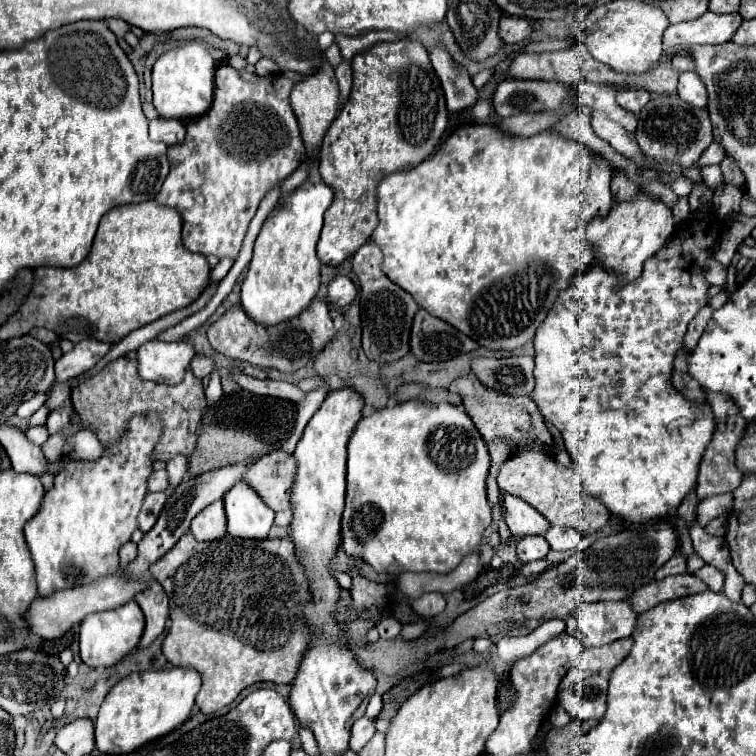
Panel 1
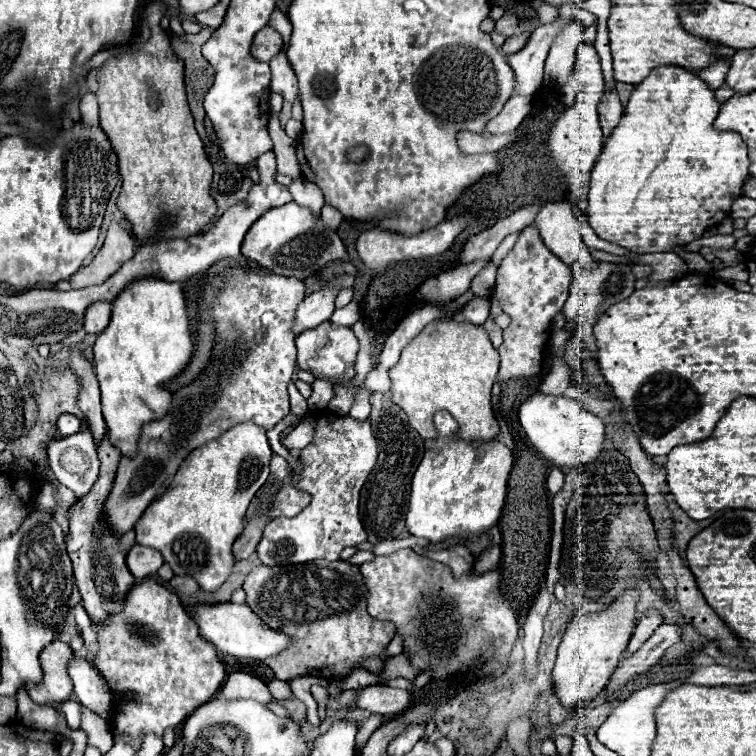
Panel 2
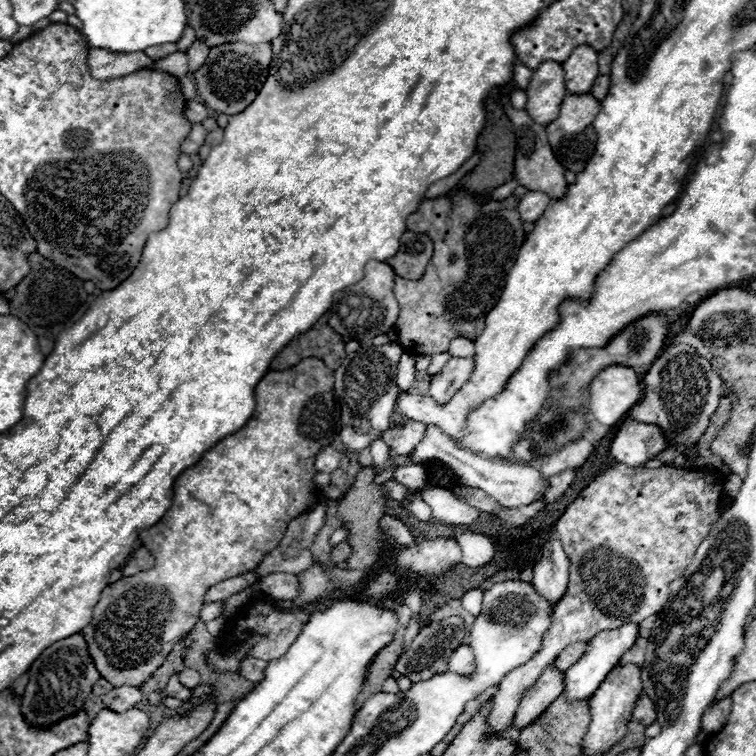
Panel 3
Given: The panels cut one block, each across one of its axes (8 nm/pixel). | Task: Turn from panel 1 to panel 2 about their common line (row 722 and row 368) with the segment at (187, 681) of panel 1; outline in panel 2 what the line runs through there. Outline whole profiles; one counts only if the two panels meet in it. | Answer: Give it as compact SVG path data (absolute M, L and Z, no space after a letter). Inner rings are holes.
M138 278L128 288L116 296L112 302L112 316L110 324L94 342L94 370L100 380L102 390L102 412L108 426L108 438L124 456L136 456L136 444L140 436L140 428L148 420L158 420L166 416L170 408L172 394L162 384L172 380L176 374L184 370L192 356L192 338L188 330L188 314L186 302L180 282L168 282L162 278Z

